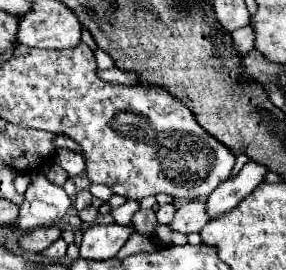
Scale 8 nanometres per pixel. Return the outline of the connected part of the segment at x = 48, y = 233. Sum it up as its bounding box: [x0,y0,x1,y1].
[20,227,60,251]

